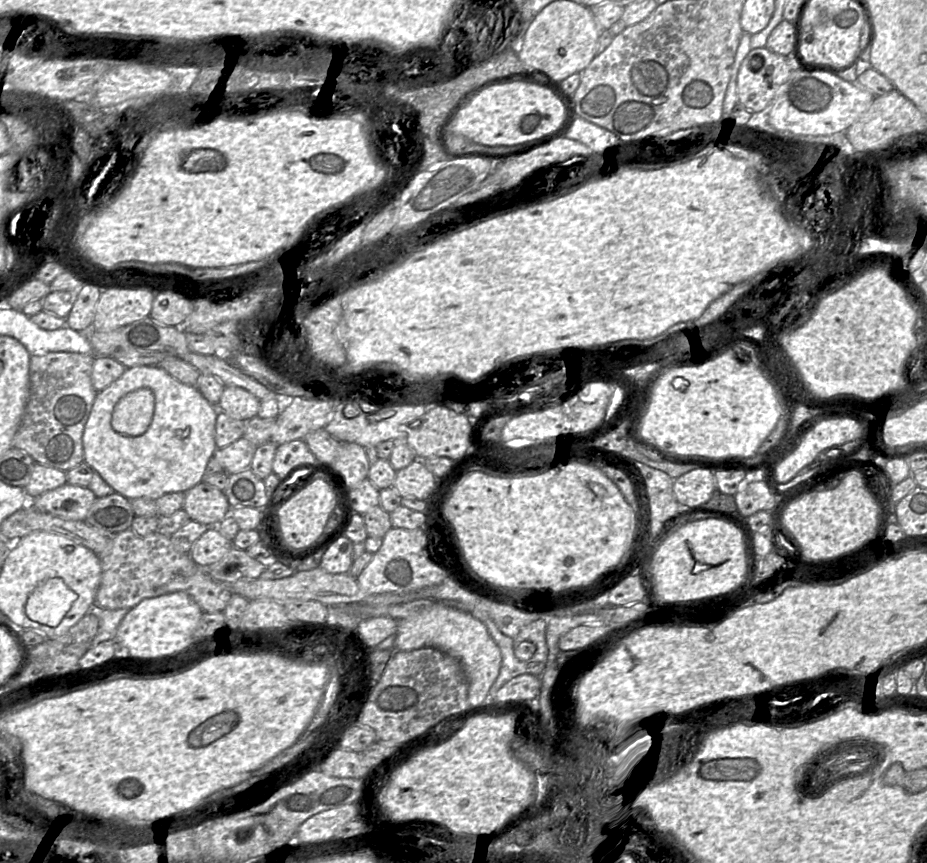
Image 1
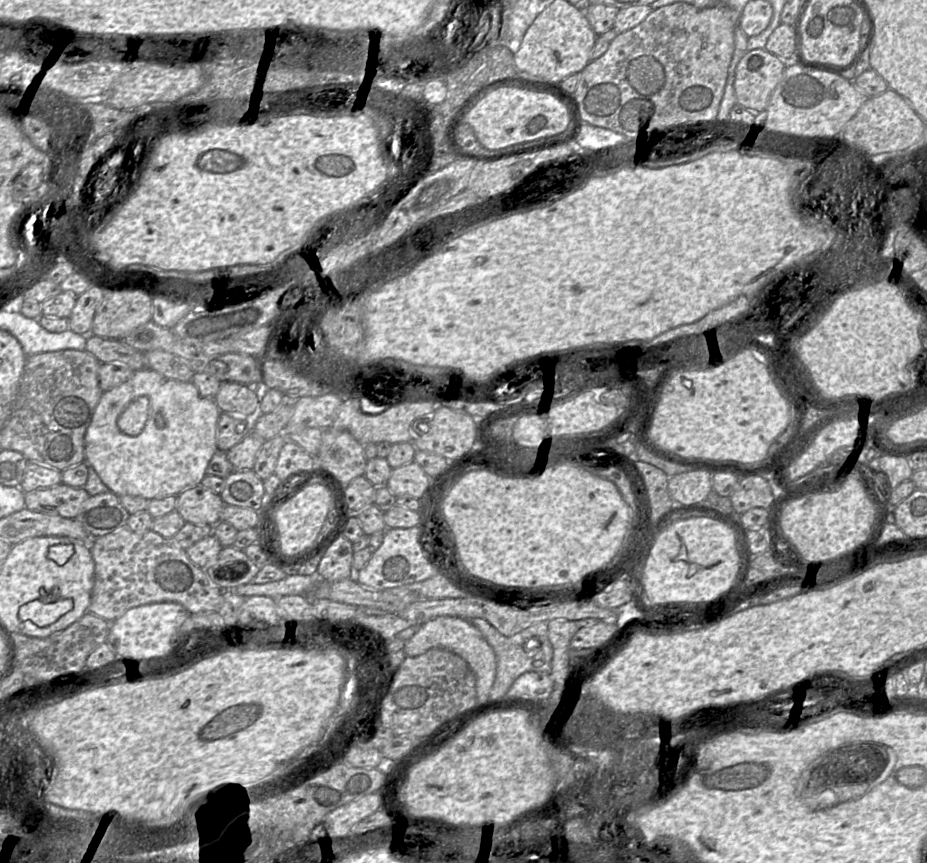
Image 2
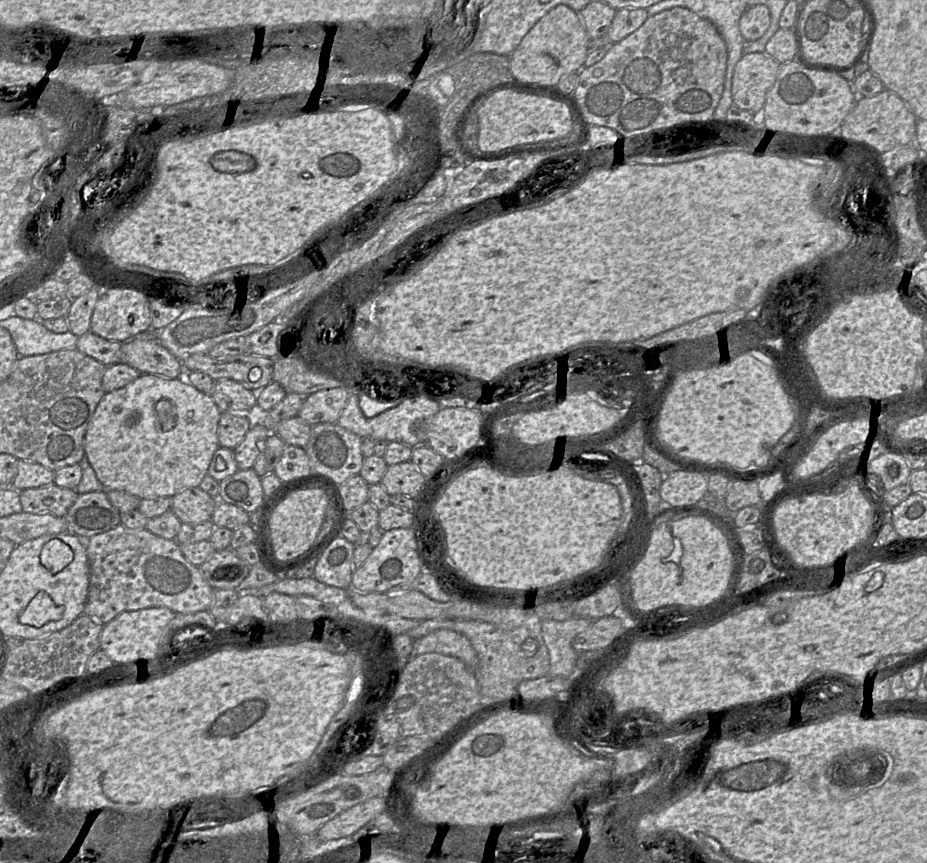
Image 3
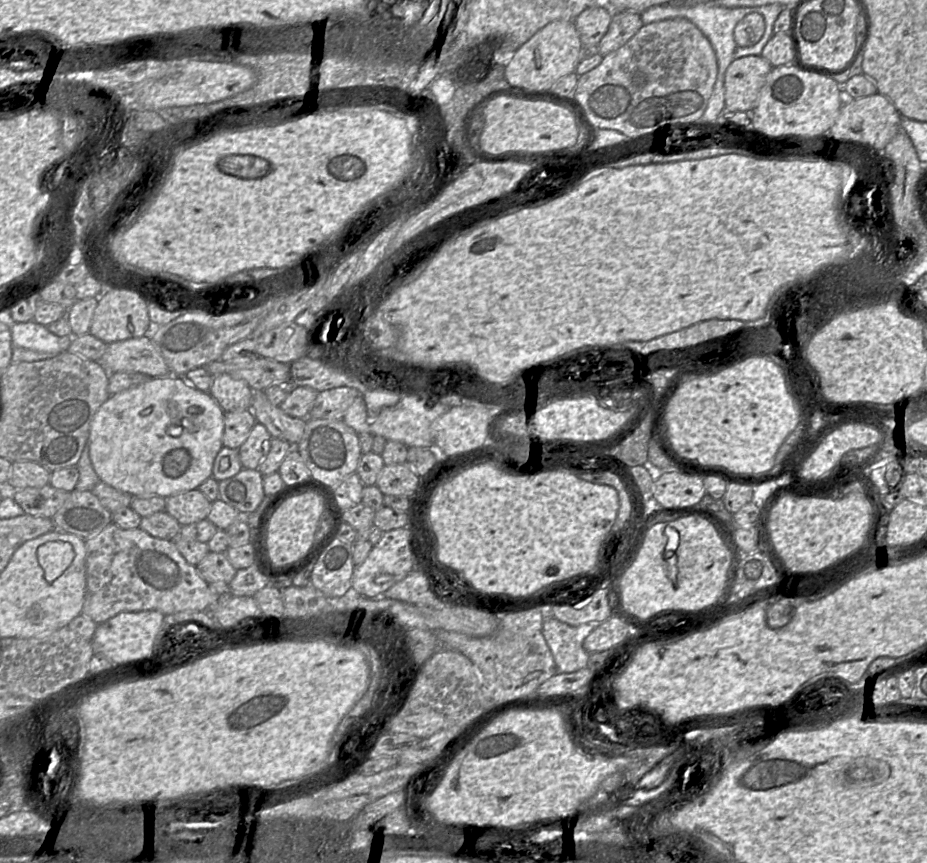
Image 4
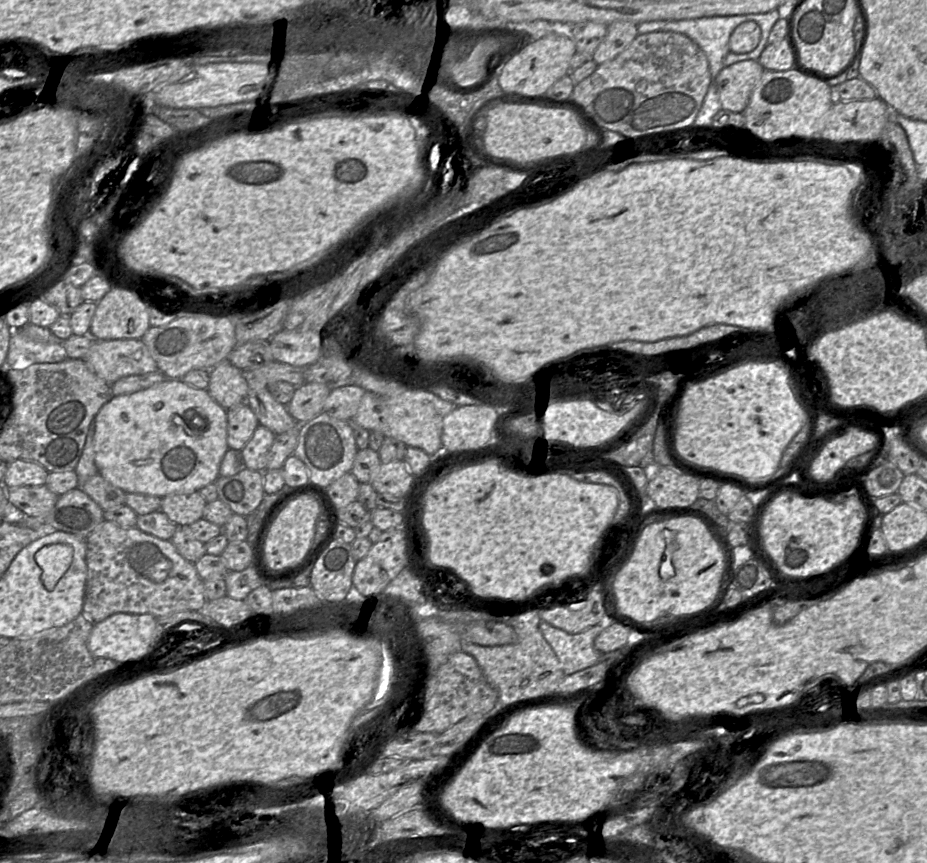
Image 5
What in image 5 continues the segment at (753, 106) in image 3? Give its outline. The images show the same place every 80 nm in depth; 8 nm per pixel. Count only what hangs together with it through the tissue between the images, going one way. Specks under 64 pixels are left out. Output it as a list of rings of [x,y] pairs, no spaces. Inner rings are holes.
[[[743,60],[724,66],[715,79],[722,109],[741,113],[764,71],[758,60]]]

